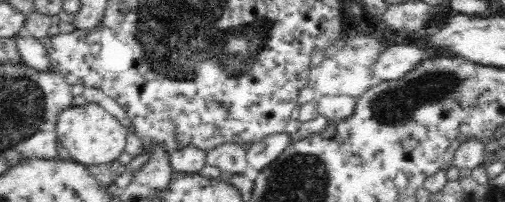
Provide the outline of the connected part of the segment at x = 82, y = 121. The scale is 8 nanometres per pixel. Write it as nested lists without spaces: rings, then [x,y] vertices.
[[[78,100],[70,108],[62,110],[57,117],[55,131],[64,156],[73,162],[86,165],[89,169],[93,170],[95,165],[111,163],[125,157],[125,142],[129,133],[127,128],[98,104]]]

